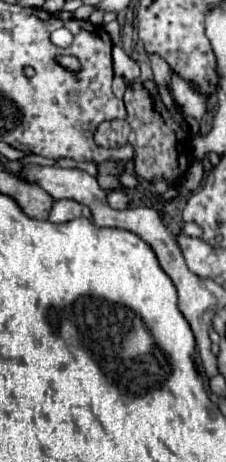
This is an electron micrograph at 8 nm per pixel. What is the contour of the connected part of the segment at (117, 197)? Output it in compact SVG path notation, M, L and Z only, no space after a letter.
M112 190L112 192L108 192L108 204L116 210L124 210L130 206L130 198L124 190Z

